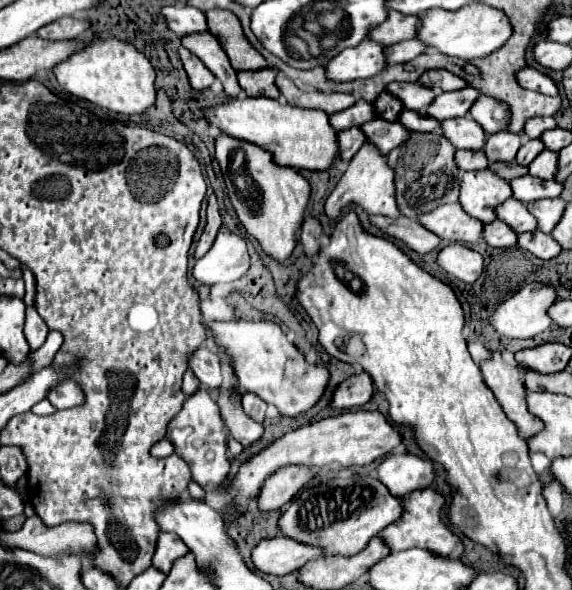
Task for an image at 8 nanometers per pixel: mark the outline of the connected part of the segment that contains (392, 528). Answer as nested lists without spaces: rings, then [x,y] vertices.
[[[431,488],[425,490],[415,490],[407,496],[401,498],[403,504],[403,514],[399,520],[395,520],[393,524],[389,524],[379,538],[383,540],[383,544],[391,550],[391,552],[401,552],[401,550],[409,550],[409,548],[423,548],[429,550],[435,556],[443,556],[443,558],[459,558],[463,554],[463,544],[461,540],[453,534],[453,530],[441,520],[441,508],[445,504],[445,500]]]

